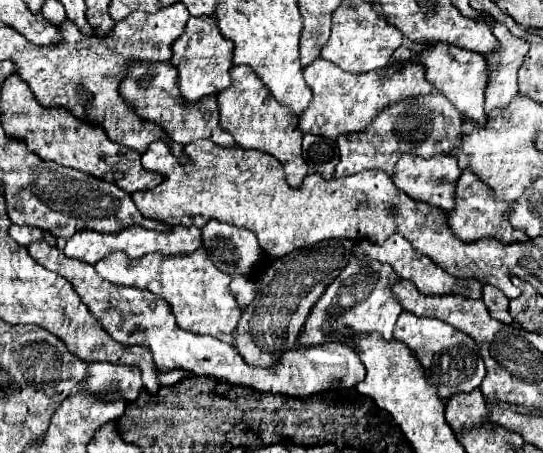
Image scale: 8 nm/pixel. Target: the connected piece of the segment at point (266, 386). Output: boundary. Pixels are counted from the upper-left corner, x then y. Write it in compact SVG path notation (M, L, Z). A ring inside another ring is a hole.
M46 241L32 243L28 251L42 267L48 267L48 271L64 275L74 285L80 299L88 305L92 315L104 325L104 329L112 339L116 339L122 345L142 345L150 349L158 371L166 373L172 369L186 369L196 377L216 377L232 385L244 385L256 391L282 393L290 397L308 397L312 393L338 389L340 385L344 389L350 389L358 385L366 375L358 355L340 341L310 345L310 347L296 345L294 349L284 351L274 367L270 369L252 367L240 357L240 353L236 353L232 345L210 335L196 335L192 331L180 329L176 325L170 305L162 297L150 293L148 289L114 285L102 279L96 273L94 265L70 259L58 247L50 247Z

